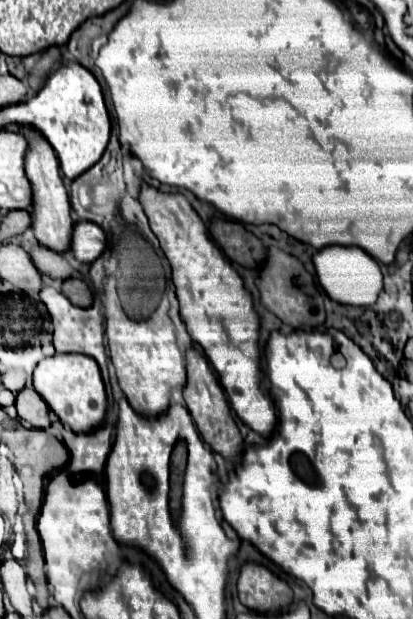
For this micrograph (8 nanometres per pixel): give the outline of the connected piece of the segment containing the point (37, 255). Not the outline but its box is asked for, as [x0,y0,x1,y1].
[29,245,73,280]

